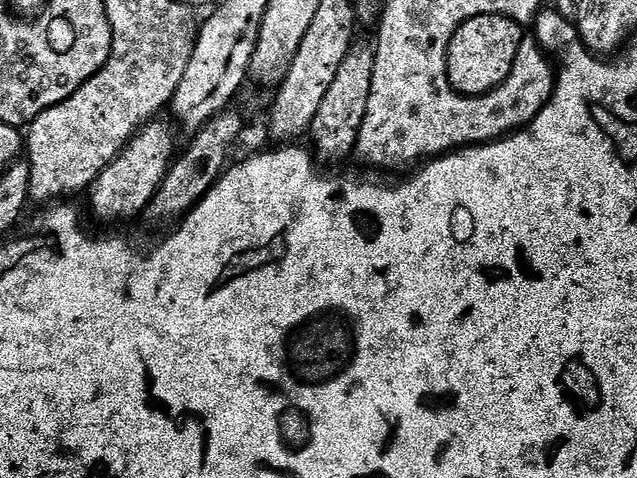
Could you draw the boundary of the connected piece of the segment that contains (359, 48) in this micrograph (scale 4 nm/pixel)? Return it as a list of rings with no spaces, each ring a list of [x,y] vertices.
[[[356,42],[346,58],[342,58],[342,66],[338,66],[338,74],[334,74],[334,82],[330,82],[326,98],[322,98],[318,105],[318,114],[314,114],[310,129],[311,147],[317,161],[336,164],[355,153],[358,134],[362,130],[362,118],[366,118],[366,105],[370,103],[370,82],[374,78],[375,57],[376,53],[369,45],[367,48]]]

